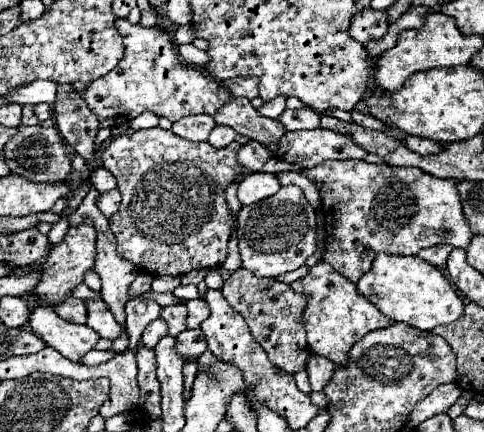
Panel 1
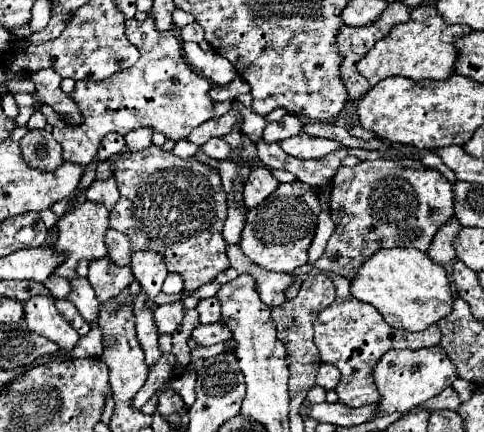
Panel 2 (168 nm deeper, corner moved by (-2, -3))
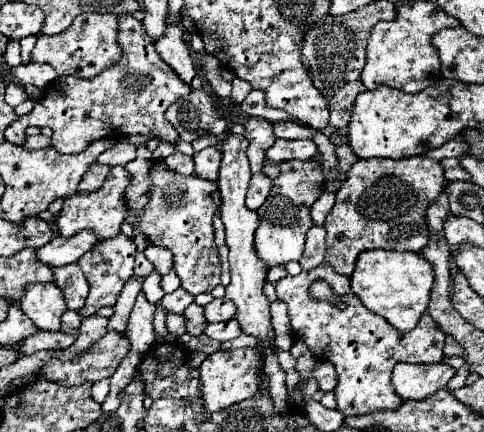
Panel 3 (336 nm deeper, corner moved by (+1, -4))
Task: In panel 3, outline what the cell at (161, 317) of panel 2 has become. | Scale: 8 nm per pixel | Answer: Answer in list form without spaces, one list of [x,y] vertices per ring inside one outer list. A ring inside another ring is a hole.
[[[178,288],[178,290],[174,290],[172,294],[166,294],[166,296],[162,298],[162,308],[164,308],[166,312],[182,314],[184,308],[186,308],[188,304],[192,304],[192,302],[194,302],[194,296],[192,296],[190,292],[186,292],[184,288]]]

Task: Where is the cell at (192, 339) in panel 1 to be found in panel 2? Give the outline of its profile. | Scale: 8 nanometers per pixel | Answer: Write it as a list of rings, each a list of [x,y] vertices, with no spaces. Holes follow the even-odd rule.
[[[213,323],[213,325],[199,325],[191,339],[201,345],[201,347],[209,347],[209,345],[217,345],[217,343],[223,343],[227,339],[231,339],[231,331],[227,327],[219,327],[219,323]]]

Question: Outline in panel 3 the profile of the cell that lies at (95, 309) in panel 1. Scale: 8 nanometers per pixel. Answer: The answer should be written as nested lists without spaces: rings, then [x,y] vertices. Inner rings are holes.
[[[68,264],[68,266],[50,266],[54,272],[56,286],[62,290],[66,304],[70,310],[80,310],[84,306],[84,300],[88,296],[88,282],[84,274],[80,272],[78,264]]]

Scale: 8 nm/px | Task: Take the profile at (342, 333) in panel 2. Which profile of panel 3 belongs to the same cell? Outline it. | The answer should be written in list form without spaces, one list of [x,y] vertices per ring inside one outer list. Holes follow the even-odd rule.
[[[322,262],[320,266],[316,266],[314,270],[302,270],[298,276],[286,276],[282,280],[278,280],[274,284],[276,288],[276,296],[280,302],[284,302],[288,306],[288,316],[290,316],[290,324],[294,330],[294,336],[298,340],[304,340],[304,344],[308,346],[308,350],[318,358],[318,360],[328,360],[336,366],[338,372],[338,386],[334,388],[336,394],[336,402],[338,402],[338,410],[344,416],[362,416],[366,412],[374,412],[374,410],[396,410],[400,408],[400,404],[404,402],[392,388],[392,370],[396,364],[400,362],[408,362],[408,364],[436,364],[442,362],[444,354],[442,354],[442,346],[444,346],[444,332],[440,330],[440,326],[432,320],[432,316],[422,314],[418,326],[410,332],[400,332],[398,328],[394,328],[392,324],[388,324],[384,318],[380,318],[378,314],[370,312],[350,290],[350,280],[348,276],[338,274],[332,266],[328,266],[326,262]],[[316,280],[324,280],[328,282],[328,286],[332,288],[334,296],[346,304],[346,308],[338,308],[328,300],[316,300],[308,294],[312,282]]]

